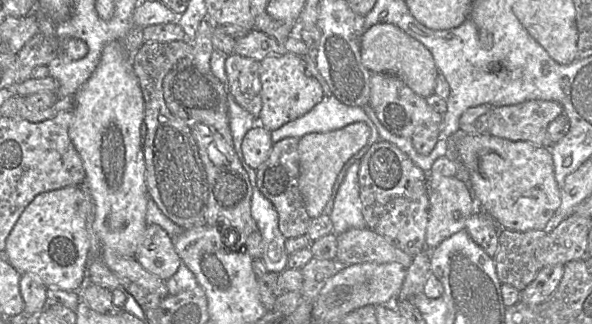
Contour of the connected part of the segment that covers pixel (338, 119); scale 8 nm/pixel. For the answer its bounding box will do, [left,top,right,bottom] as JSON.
[270,95,380,216]

